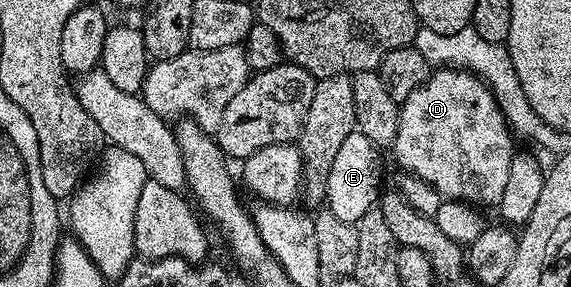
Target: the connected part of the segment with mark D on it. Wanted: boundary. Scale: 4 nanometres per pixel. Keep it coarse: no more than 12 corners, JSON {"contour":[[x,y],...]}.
{"contour":[[470,70],[400,103],[391,153],[442,199],[500,203],[515,134]]}

